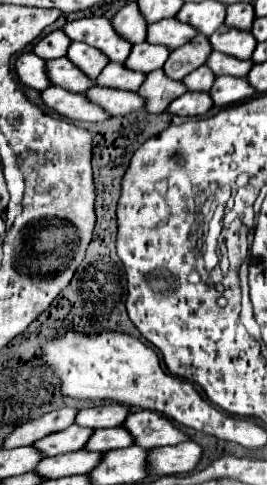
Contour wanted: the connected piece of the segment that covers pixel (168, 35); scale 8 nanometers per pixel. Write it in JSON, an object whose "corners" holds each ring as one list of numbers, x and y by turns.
{"corners":[[166,18,154,24,148,24,148,34,146,34,146,42,150,44,160,44,166,46,170,50,186,44,188,40,192,40,198,32,192,30,192,26,186,26,182,22,178,22,176,18]]}

